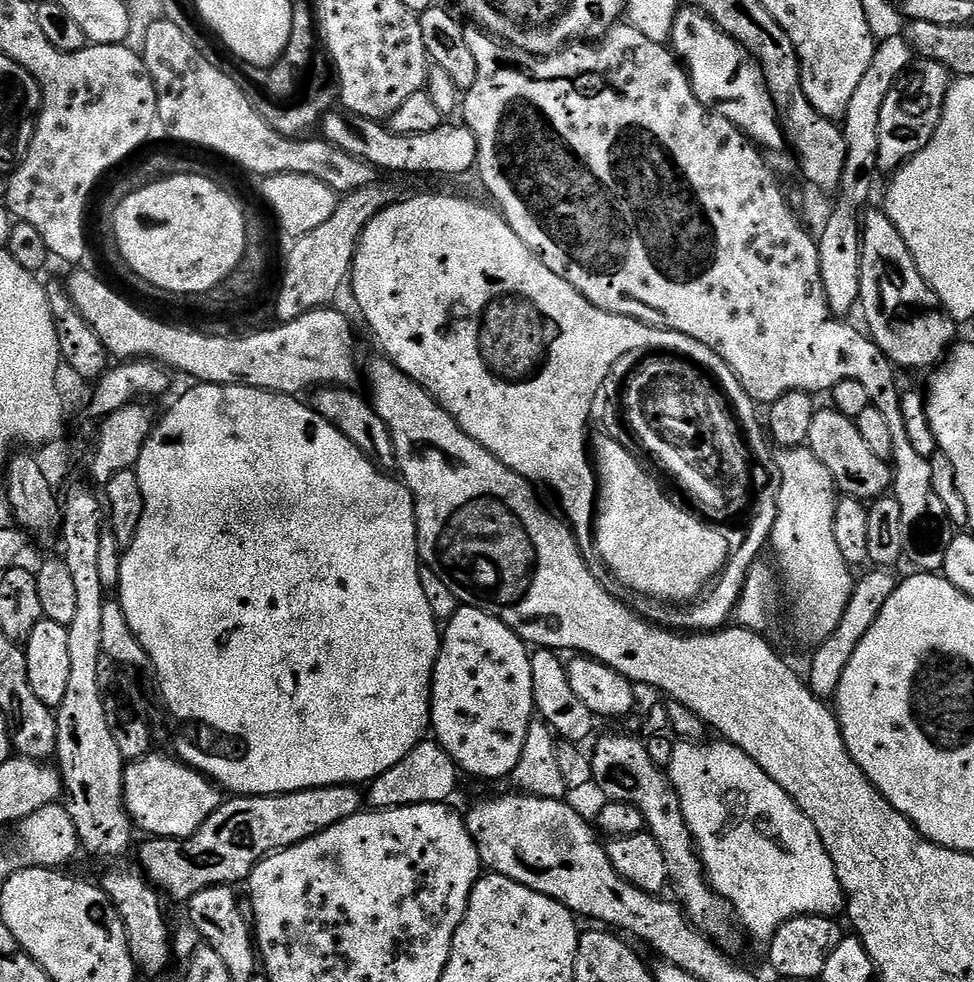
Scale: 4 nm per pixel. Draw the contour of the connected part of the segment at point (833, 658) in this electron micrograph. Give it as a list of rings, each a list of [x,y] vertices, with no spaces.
[[[879,566],[873,567],[871,570],[873,572],[866,573],[861,580],[859,577],[853,583],[850,602],[846,606],[846,612],[842,614],[842,620],[835,627],[834,634],[830,634],[830,638],[826,638],[821,644],[815,645],[813,652],[816,653],[812,656],[808,676],[806,672],[806,683],[818,697],[835,697],[838,682],[842,680],[842,674],[846,670],[850,658],[854,658],[854,650],[858,650],[858,642],[862,642],[862,638],[866,638],[866,634],[870,630],[870,626],[874,626],[878,614],[882,614],[882,606],[886,606],[886,602],[890,602],[890,594],[894,594],[898,583],[895,571]]]

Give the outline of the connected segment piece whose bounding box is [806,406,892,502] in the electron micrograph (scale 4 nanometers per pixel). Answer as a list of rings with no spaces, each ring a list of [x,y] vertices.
[[[828,406],[826,410],[817,411],[810,422],[810,434],[806,447],[815,454],[818,462],[830,470],[837,489],[845,496],[853,496],[865,502],[880,499],[891,489],[892,470],[889,461],[878,458],[874,450],[858,434],[855,420],[844,416],[835,408]]]

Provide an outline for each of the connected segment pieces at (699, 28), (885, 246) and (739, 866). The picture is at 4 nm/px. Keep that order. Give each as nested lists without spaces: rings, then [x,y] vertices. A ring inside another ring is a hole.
[[[684,6],[676,16],[670,47],[682,61],[694,94],[702,106],[734,122],[734,126],[738,126],[761,149],[785,147],[784,130],[780,127],[764,74],[756,59],[733,36],[727,36],[699,8]]]
[[[877,210],[877,212],[865,211],[862,216],[861,232],[861,292],[858,303],[859,311],[864,311],[864,320],[868,323],[866,327],[867,335],[872,337],[882,354],[890,358],[897,369],[904,368],[928,368],[932,370],[943,361],[953,347],[957,339],[957,321],[949,316],[944,308],[944,303],[934,294],[934,290],[922,278],[914,258],[910,254],[910,246],[898,234],[898,226],[890,222],[887,212]]]
[[[680,740],[672,745],[669,780],[680,799],[686,826],[704,864],[709,884],[732,909],[739,927],[756,940],[767,942],[788,920],[799,916],[839,917],[845,911],[844,887],[838,882],[834,862],[810,818],[799,806],[738,746],[727,742],[708,744]]]

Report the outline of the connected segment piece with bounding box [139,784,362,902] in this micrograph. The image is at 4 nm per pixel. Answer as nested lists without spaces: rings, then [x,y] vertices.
[[[335,784],[325,788],[311,788],[287,792],[277,796],[236,796],[228,798],[221,803],[210,818],[206,818],[204,825],[192,836],[181,840],[174,838],[145,839],[145,844],[140,848],[140,864],[145,876],[165,897],[173,896],[180,902],[187,902],[191,896],[206,890],[210,886],[236,886],[247,881],[255,870],[256,865],[266,856],[280,852],[295,844],[306,842],[326,830],[330,826],[338,826],[338,822],[346,822],[346,818],[356,815],[362,808],[362,792],[359,787],[350,784]]]

